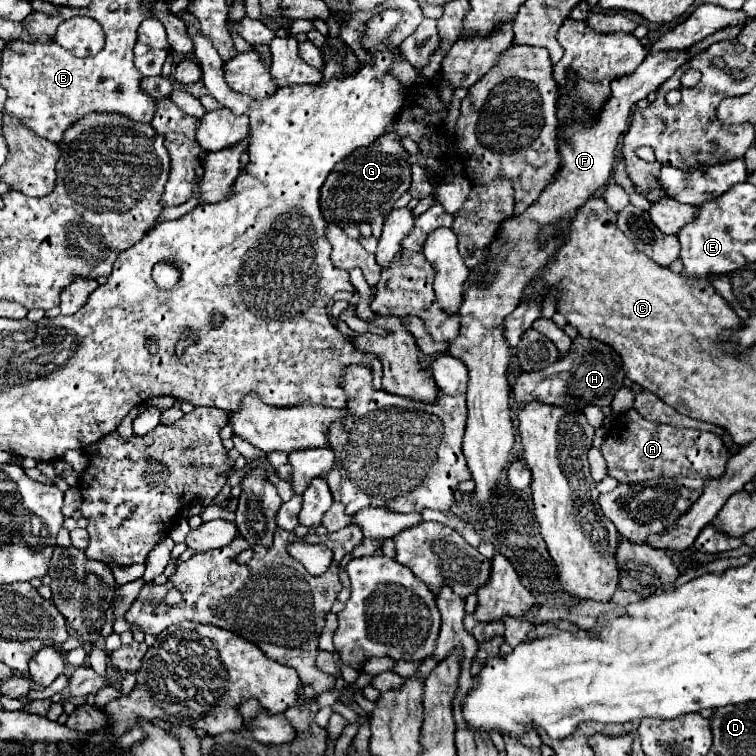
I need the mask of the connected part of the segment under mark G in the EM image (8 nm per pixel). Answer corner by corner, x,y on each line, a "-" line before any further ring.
391,134
379,136
371,146
359,148
341,160
327,176
321,194
327,194
325,220
329,224
357,226
361,222
371,222
377,216
391,212
397,198
401,198
411,184
411,166
405,162
405,148

